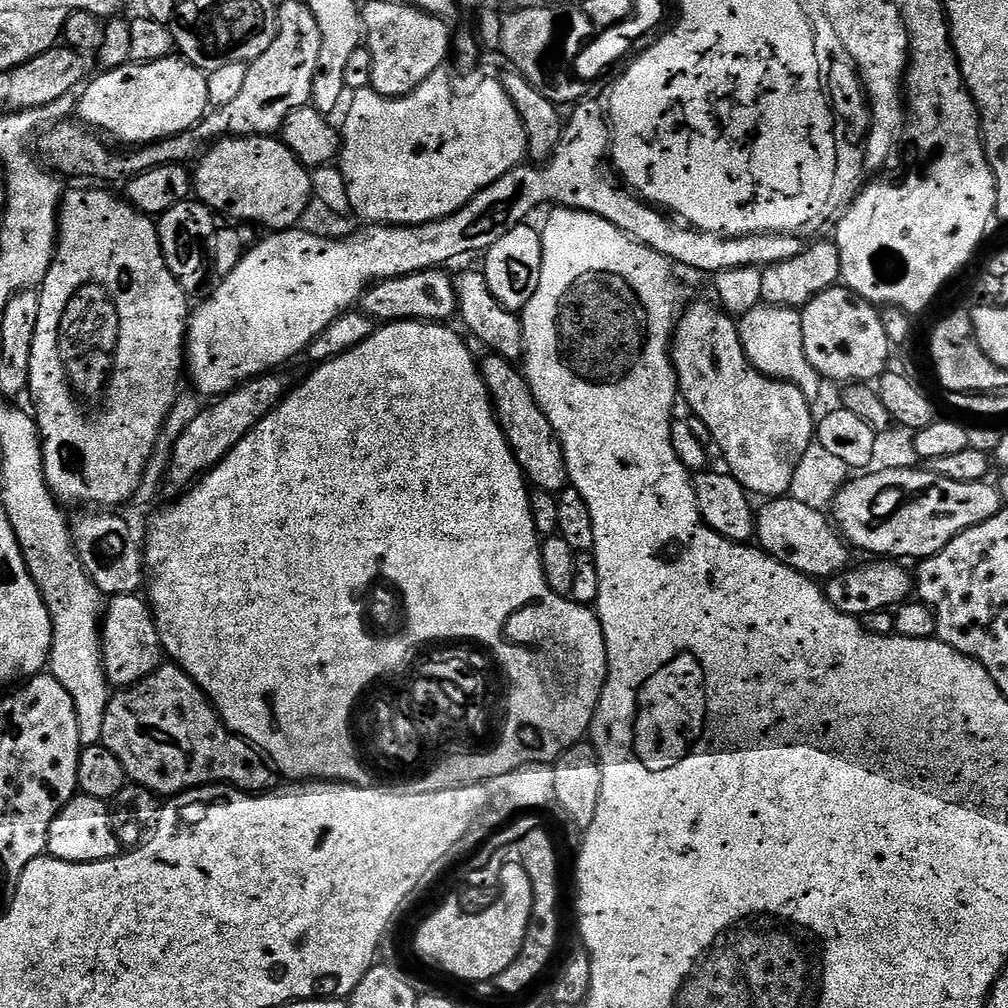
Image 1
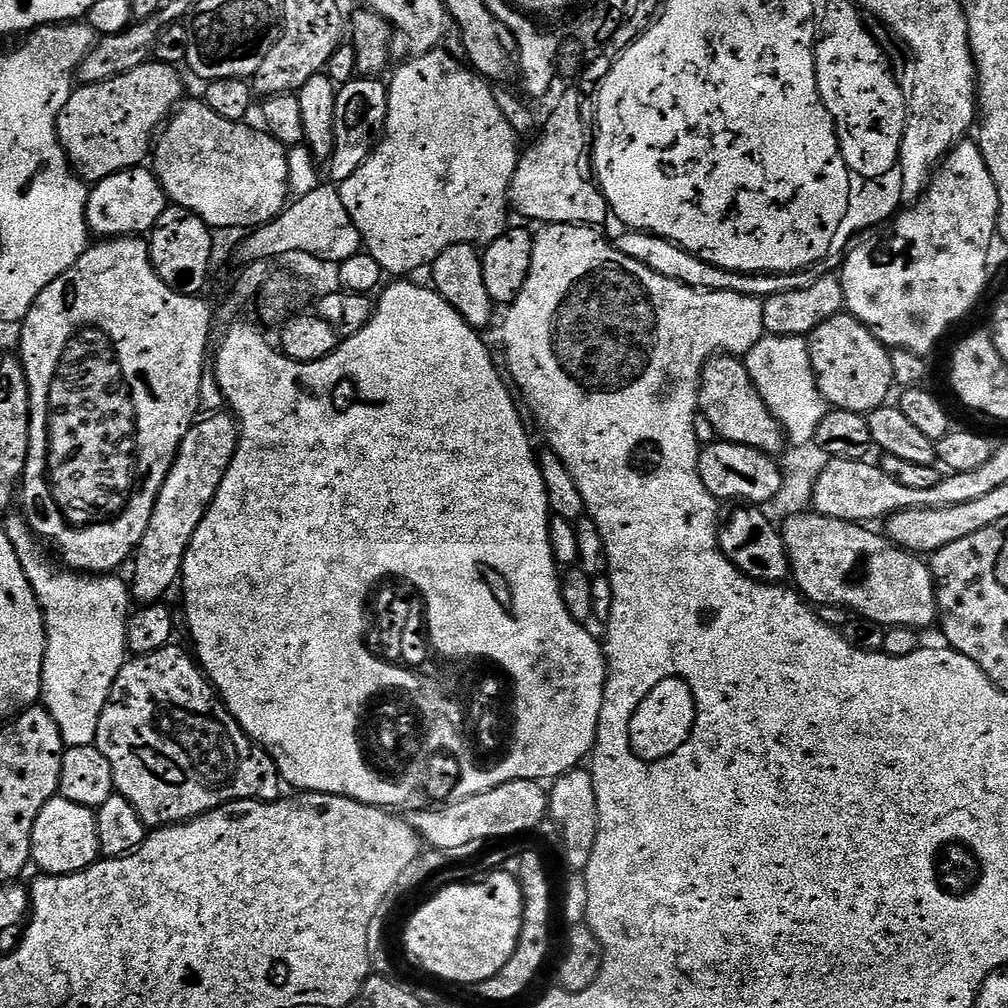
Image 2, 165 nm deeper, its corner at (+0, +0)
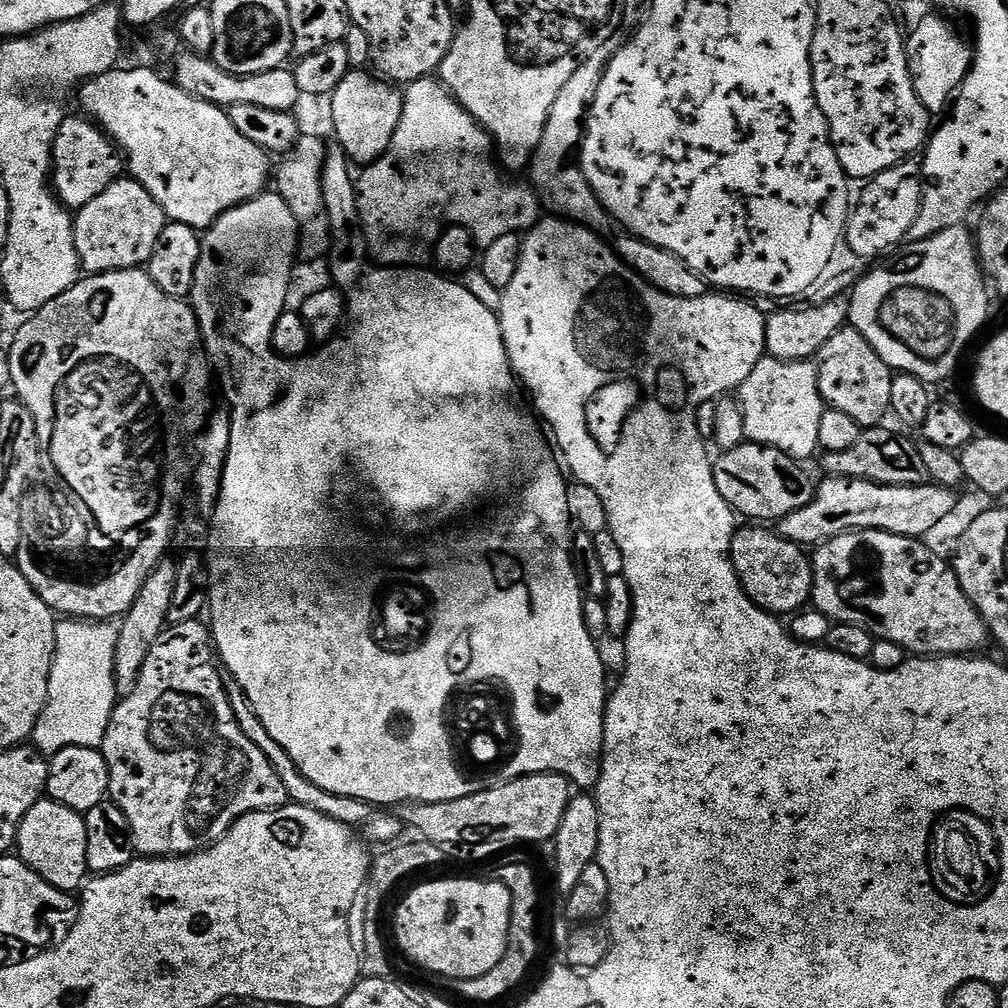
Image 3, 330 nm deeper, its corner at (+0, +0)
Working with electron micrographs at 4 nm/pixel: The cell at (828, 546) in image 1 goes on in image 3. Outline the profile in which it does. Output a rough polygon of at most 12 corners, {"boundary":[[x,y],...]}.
{"boundary":[[847,532],[811,553],[811,607],[920,658],[988,625],[925,541]]}

